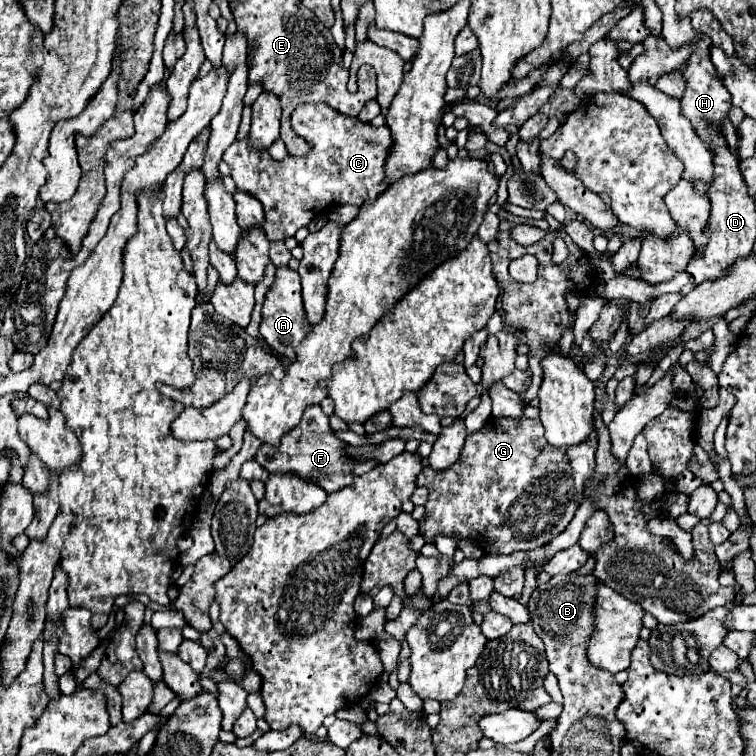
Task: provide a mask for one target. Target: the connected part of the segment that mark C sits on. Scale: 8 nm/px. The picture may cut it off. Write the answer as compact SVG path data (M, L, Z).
M297 105L297 109L291 115L291 125L293 129L305 137L311 145L313 151L305 157L285 157L283 161L275 161L267 153L255 153L249 149L247 139L245 141L235 141L231 149L223 153L223 161L229 163L231 175L239 187L239 191L255 195L255 199L261 201L263 211L265 211L265 223L263 231L269 241L283 241L287 237L293 237L297 229L305 227L311 223L315 215L319 215L323 209L331 205L357 205L361 207L365 201L377 199L385 189L385 157L387 157L387 147L391 147L391 133L387 125L383 127L371 127L369 123L361 123L355 117L345 117L331 109L329 105Z

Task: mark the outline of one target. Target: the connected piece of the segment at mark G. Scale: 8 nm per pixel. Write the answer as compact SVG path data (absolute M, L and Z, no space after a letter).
M491 419L483 429L467 437L463 453L455 465L443 473L425 465L419 473L417 479L429 489L425 517L419 521L419 535L425 537L427 543L435 543L437 535L453 537L457 543L469 539L475 541L487 555L537 549L559 535L575 515L583 499L583 485L587 477L591 477L591 469L595 469L595 451L595 433L591 433L587 443L565 449L547 443L539 419Z

